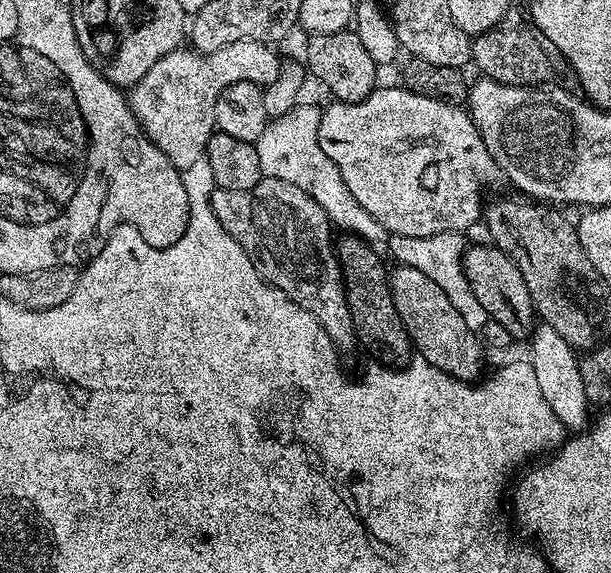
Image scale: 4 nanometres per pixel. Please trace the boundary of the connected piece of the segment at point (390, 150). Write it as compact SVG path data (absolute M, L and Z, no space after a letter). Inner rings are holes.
M397 87L398 89L375 88L374 92L368 94L359 101L334 101L330 106L322 109L320 119L320 147L324 147L324 155L336 163L340 175L344 175L344 183L348 183L348 191L356 198L356 203L372 215L372 219L386 228L390 235L408 235L409 237L427 237L428 235L440 235L441 233L462 233L470 229L474 224L479 224L484 213L484 200L482 201L482 188L490 185L494 180L499 180L500 170L498 164L492 159L488 147L484 145L484 139L476 127L476 123L471 119L469 112L462 105L449 105L440 103L436 99L428 99L424 95L416 95L411 89Z

